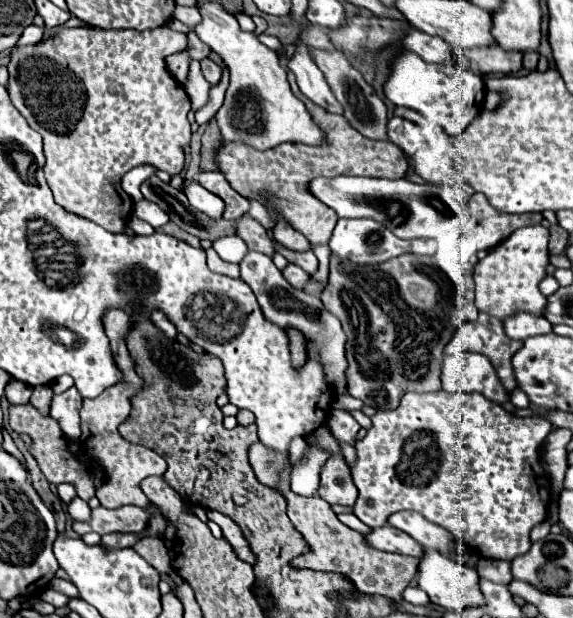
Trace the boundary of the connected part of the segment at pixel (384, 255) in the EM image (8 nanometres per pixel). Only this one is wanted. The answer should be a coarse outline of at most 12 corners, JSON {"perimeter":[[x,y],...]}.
{"perimeter":[[339,218],[331,254],[381,264],[405,252],[431,254],[425,240],[401,240],[383,224]]}

